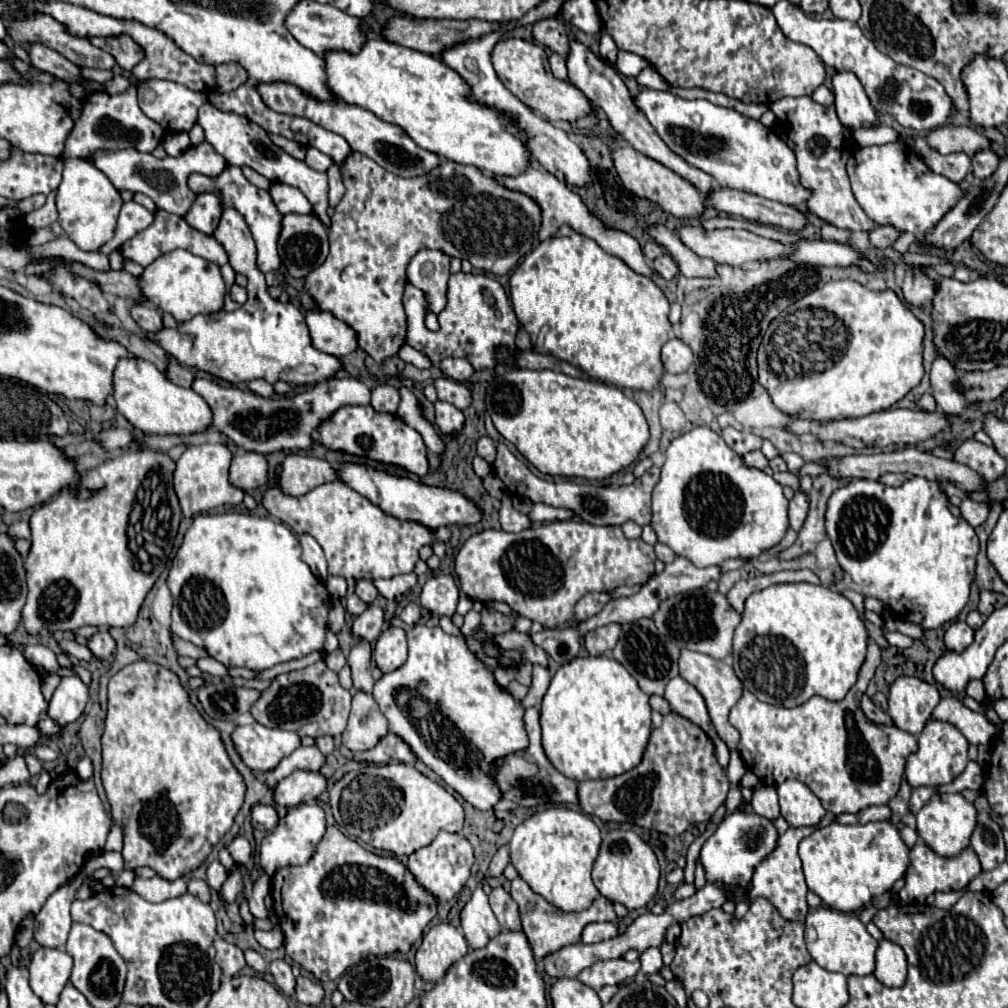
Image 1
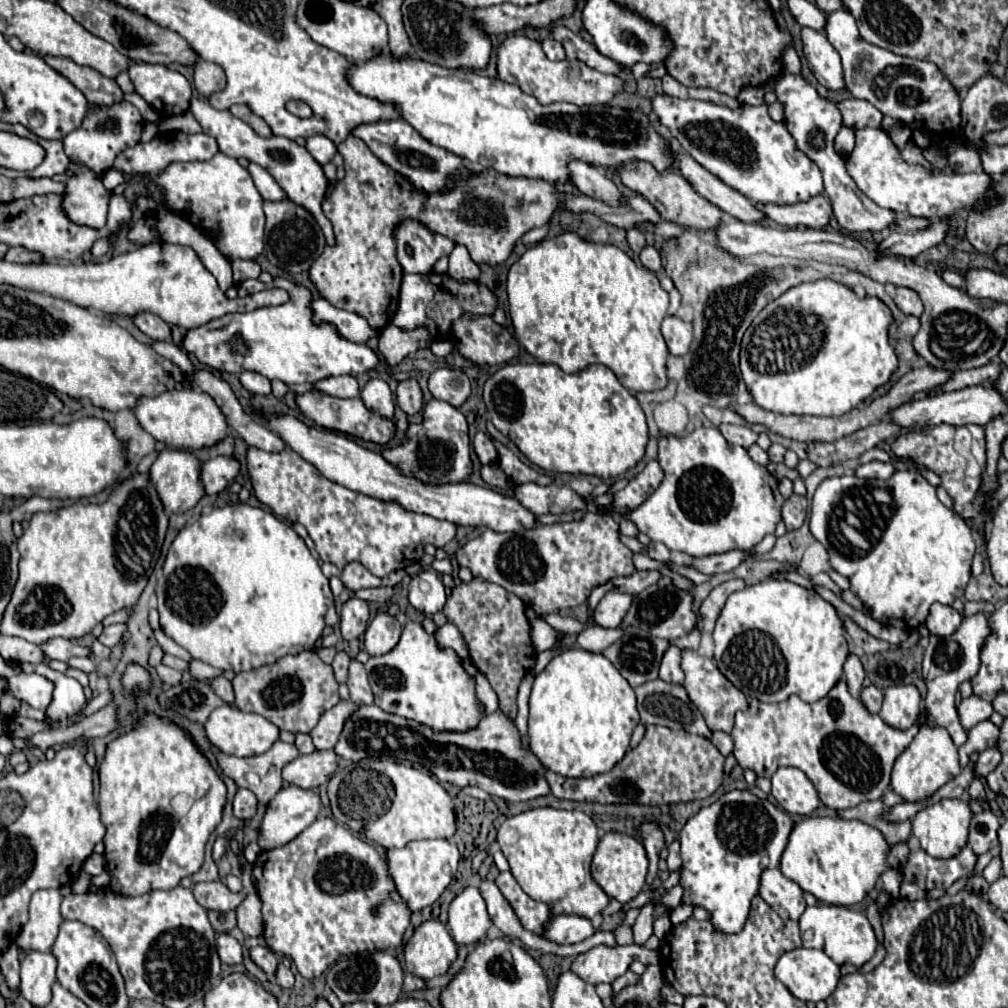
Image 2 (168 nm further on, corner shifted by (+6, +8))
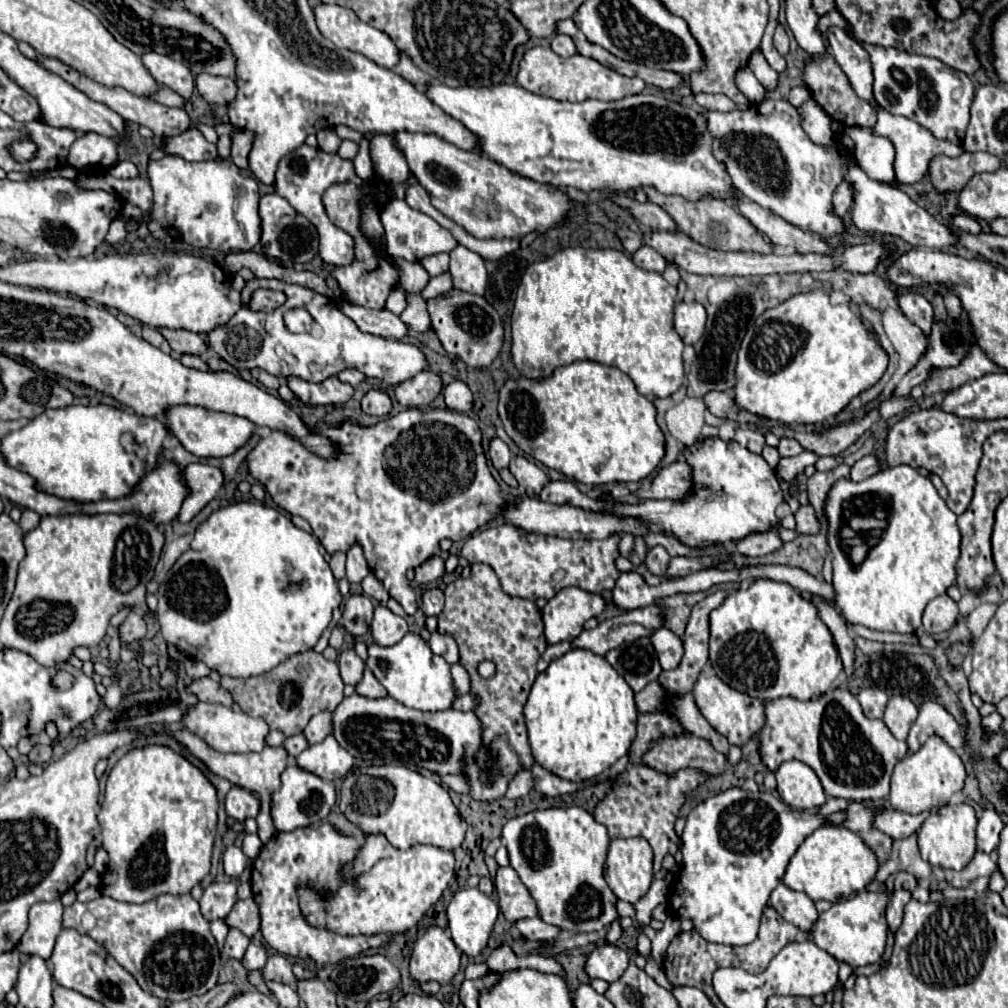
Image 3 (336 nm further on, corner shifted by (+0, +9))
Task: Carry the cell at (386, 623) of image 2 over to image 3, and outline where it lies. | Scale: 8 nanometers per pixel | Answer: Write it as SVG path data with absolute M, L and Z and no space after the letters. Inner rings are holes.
M378 606L374 612L374 620L370 624L372 636L380 646L392 646L402 640L402 636L408 632L408 624L404 618L396 616L390 608Z

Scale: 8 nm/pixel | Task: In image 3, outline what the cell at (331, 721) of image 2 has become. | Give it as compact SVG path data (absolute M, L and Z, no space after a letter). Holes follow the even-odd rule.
M320 712L320 714L312 716L312 720L306 724L302 734L308 740L308 744L322 742L328 734L332 734L332 716L330 716L330 712Z

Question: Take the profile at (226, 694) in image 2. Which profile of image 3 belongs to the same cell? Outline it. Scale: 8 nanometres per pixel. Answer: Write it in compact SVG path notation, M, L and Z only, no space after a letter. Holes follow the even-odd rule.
M208 676L190 682L186 688L188 688L188 692L192 692L192 694L194 694L198 700L202 700L202 702L232 706L232 696L230 696L230 692L224 690L218 682L210 680Z

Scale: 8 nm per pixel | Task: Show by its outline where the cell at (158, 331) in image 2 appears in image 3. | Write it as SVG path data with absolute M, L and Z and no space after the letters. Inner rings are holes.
M160 328L160 332L168 340L172 350L176 350L178 354L200 356L202 352L208 350L208 344L200 334L194 334L194 332L188 332L188 330L168 330L168 328Z

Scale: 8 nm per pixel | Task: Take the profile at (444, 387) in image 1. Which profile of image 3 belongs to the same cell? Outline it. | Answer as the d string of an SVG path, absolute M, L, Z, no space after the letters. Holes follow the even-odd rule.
M454 380L448 386L444 386L444 400L450 410L456 410L456 412L470 412L472 410L472 392L460 380Z

